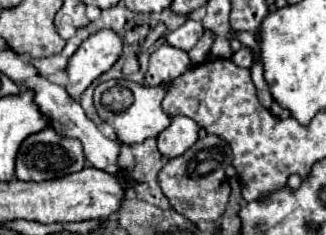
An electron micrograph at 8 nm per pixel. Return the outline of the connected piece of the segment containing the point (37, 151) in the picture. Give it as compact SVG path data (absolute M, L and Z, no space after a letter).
M44 128L42 132L30 134L18 150L16 156L16 178L18 180L50 180L50 178L60 178L72 172L80 172L84 168L84 154L82 154L82 144L72 138L58 136L52 128Z

